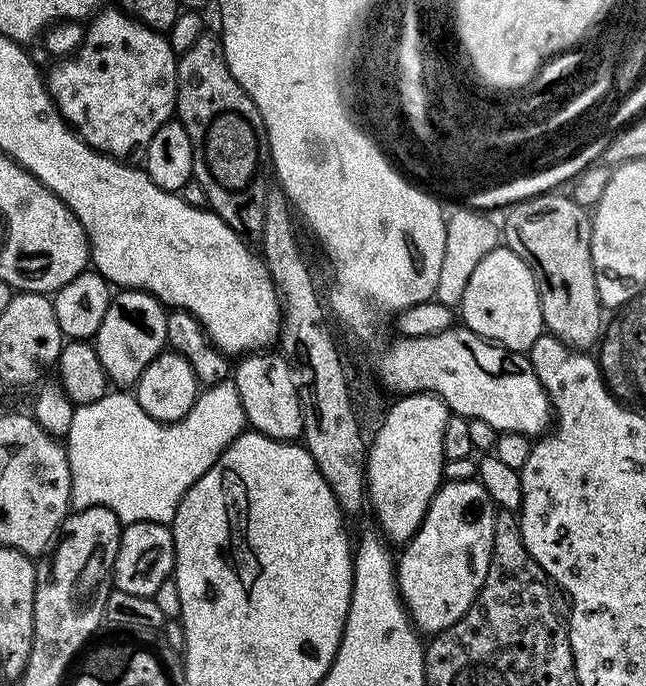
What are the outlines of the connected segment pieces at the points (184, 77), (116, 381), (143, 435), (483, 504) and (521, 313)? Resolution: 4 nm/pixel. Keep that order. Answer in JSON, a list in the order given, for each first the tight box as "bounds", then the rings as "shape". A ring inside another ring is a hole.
[{"bounds":[175,32,260,145],"shape":[[[205,32],[198,38],[198,42],[177,59],[175,115],[186,134],[190,134],[194,145],[203,138],[208,127],[214,122],[215,111],[228,108],[245,111],[253,118],[260,116],[260,111],[256,109],[246,90],[242,90],[242,86],[228,69],[223,41],[217,35],[214,37],[210,32]]]},{"bounds":[94,288,169,386],"shape":[[[139,288],[117,291],[108,304],[106,318],[98,326],[94,343],[109,381],[116,386],[132,386],[140,379],[142,370],[154,362],[154,358],[165,351],[168,344],[166,322],[169,309],[148,292]]]},{"bounds":[66,379,246,525],"shape":[[[231,379],[220,384],[207,385],[197,395],[194,406],[173,424],[156,420],[136,401],[128,390],[109,390],[102,398],[79,405],[72,413],[72,421],[66,433],[66,447],[70,474],[72,475],[72,508],[110,508],[120,519],[121,525],[134,522],[158,522],[171,525],[182,498],[218,462],[218,458],[246,431],[242,410],[242,398]]]},{"bounds":[394,480,496,636],"shape":[[[478,480],[441,483],[422,526],[403,545],[394,570],[400,596],[421,633],[433,636],[444,632],[473,604],[492,561],[496,513],[494,501]]]},{"bounds":[458,246,546,353],"shape":[[[499,246],[485,255],[475,267],[466,285],[465,296],[458,307],[463,327],[484,340],[500,344],[512,352],[527,353],[546,329],[534,274],[506,246]]]}]

